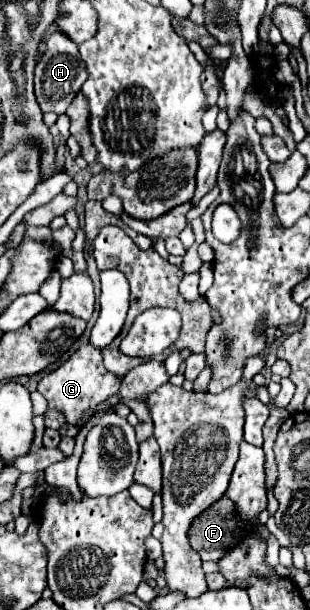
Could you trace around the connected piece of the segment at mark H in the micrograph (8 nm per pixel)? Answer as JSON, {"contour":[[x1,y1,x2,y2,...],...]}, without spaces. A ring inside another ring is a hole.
{"contour":[[50,31,46,37,46,51,38,57,36,71,34,71,34,95,38,99,38,105,44,113,54,111,54,113,64,113,66,107,72,103,74,95,80,91,84,85,88,73,86,67,80,59,78,47,60,31]]}

